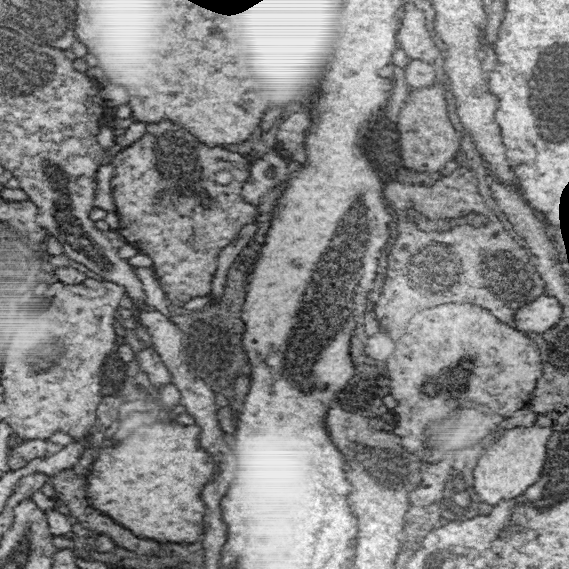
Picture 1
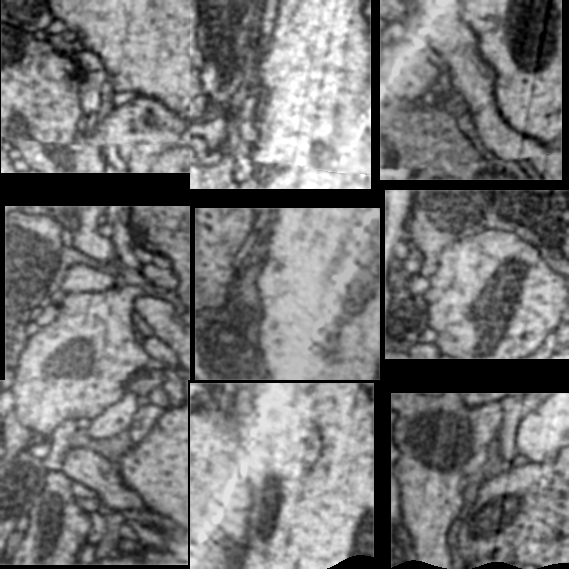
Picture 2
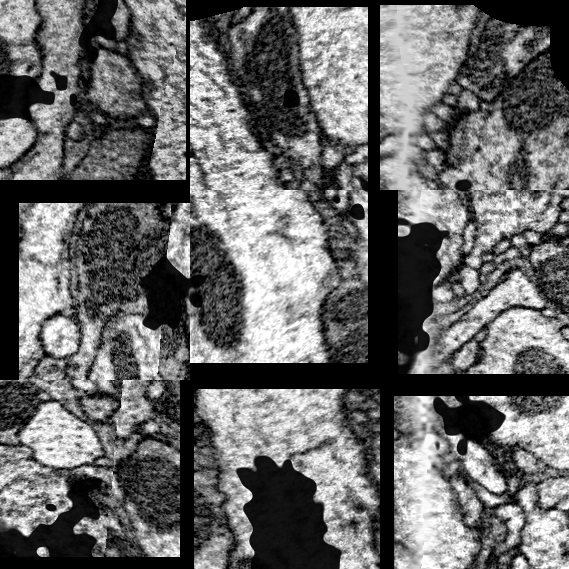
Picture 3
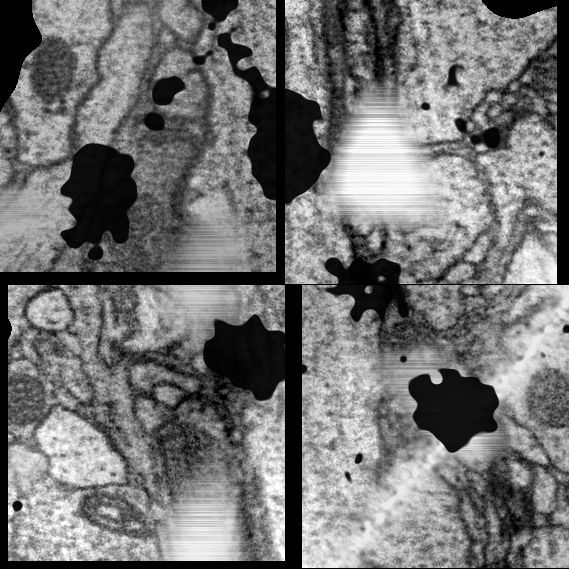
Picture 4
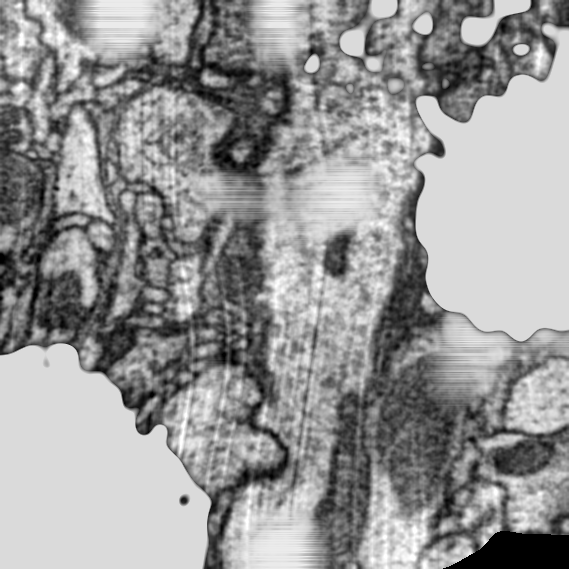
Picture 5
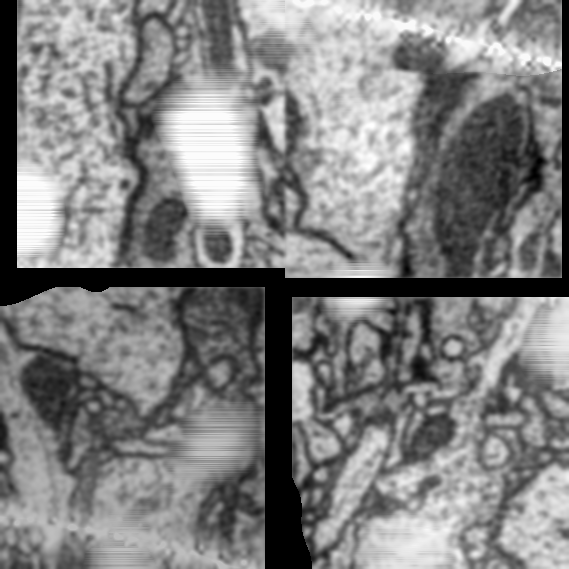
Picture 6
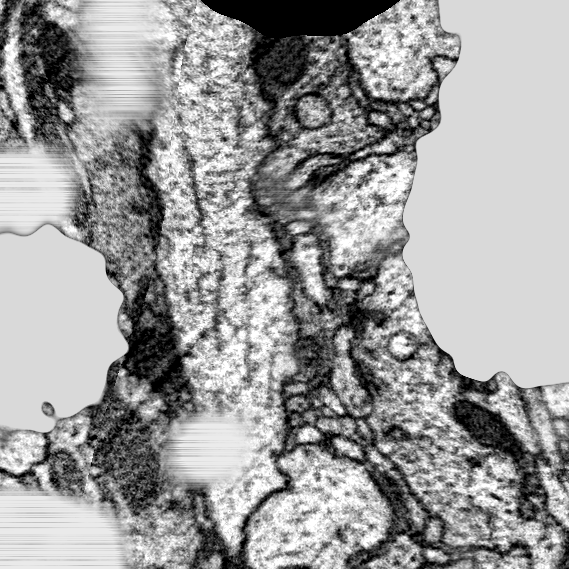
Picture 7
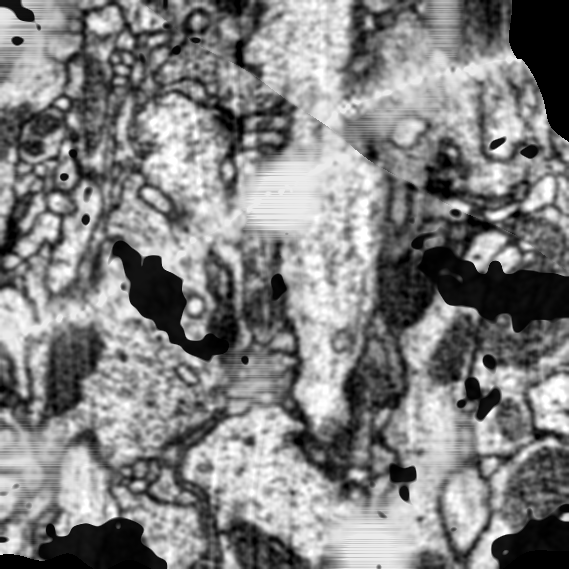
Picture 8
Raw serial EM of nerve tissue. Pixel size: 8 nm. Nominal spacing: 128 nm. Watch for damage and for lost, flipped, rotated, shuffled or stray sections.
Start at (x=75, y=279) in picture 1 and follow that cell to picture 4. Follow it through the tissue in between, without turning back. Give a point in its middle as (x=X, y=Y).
(x=532, y=277)

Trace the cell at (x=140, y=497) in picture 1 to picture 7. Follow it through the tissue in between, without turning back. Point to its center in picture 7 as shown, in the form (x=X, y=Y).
(x=330, y=507)

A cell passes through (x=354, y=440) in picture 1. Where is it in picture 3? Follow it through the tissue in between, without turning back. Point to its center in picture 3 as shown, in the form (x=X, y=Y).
(x=166, y=505)

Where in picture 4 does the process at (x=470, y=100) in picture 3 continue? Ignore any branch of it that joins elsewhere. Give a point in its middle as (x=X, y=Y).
(x=536, y=105)

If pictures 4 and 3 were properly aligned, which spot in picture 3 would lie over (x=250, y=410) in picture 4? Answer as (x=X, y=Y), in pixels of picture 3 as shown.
(x=210, y=455)

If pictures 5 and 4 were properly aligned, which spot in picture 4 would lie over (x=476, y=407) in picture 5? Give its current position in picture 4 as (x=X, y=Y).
(x=135, y=459)

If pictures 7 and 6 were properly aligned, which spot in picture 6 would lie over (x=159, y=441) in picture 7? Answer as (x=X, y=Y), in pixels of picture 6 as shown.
(x=454, y=146)

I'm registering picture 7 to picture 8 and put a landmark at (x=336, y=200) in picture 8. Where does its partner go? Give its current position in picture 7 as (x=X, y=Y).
(x=209, y=278)

